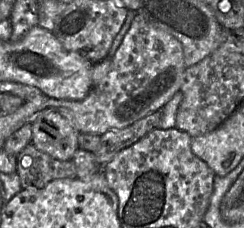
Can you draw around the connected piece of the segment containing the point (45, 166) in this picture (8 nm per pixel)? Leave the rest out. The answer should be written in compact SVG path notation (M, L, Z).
M28 144L16 157L22 189L42 188L58 179L75 179L77 173L72 160L60 161Z

